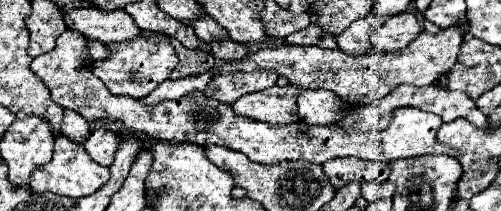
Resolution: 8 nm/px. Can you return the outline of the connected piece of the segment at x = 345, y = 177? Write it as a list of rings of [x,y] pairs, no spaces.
[[[333,158],[323,164],[331,186],[337,190],[349,182],[367,182],[367,180],[387,180],[389,164],[367,162],[359,158]]]

